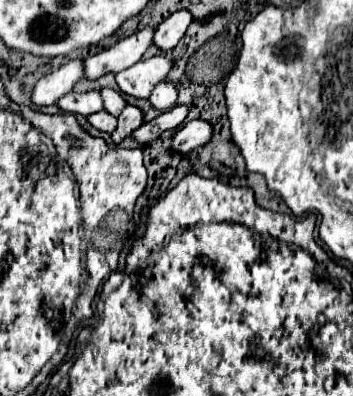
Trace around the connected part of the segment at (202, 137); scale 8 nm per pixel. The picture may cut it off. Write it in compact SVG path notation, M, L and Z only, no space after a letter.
M191 120L185 126L181 126L173 136L173 150L187 154L199 146L205 146L211 140L211 136L213 136L213 126L209 126L209 122Z

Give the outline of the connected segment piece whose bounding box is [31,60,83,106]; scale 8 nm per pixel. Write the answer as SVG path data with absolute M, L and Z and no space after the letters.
M71 60L63 64L59 70L53 70L51 74L43 76L35 84L31 100L39 106L55 104L61 96L69 94L81 78L83 78L83 60Z

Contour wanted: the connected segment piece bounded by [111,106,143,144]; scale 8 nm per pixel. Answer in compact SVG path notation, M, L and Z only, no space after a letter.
M127 106L121 116L119 116L119 126L115 128L115 132L111 134L113 136L113 142L119 144L121 140L125 140L127 136L131 136L139 126L143 124L143 112L141 108L137 106Z

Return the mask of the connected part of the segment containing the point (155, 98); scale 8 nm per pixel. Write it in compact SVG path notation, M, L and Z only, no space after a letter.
M167 80L167 82L161 82L155 86L155 90L151 92L149 100L155 108L159 110L169 110L177 104L177 98L179 98L179 90L177 90L177 84L173 80Z

